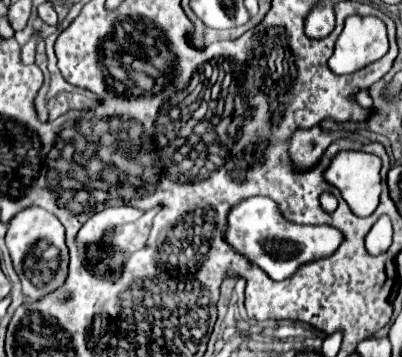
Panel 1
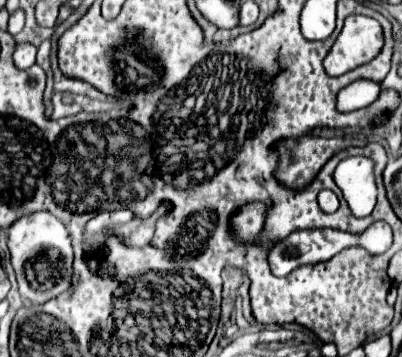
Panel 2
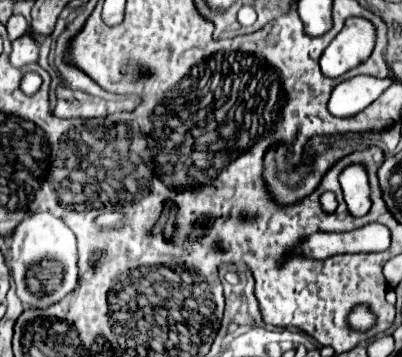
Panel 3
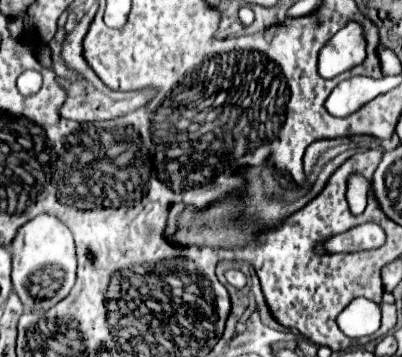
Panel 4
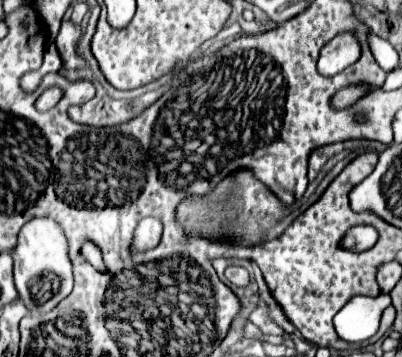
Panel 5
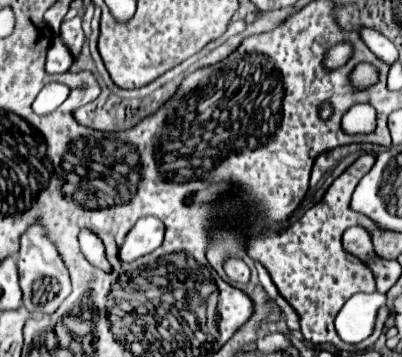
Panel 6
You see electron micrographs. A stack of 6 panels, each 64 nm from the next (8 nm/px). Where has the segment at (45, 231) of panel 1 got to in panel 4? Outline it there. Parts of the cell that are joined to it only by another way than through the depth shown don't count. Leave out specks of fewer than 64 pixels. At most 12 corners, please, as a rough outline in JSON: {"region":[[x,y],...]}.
{"region":[[40,214],[12,244],[26,310],[58,304],[76,280],[66,224]]}

